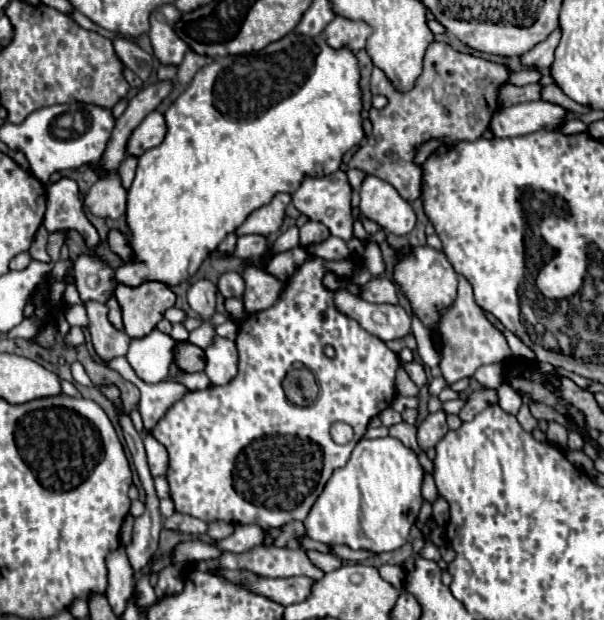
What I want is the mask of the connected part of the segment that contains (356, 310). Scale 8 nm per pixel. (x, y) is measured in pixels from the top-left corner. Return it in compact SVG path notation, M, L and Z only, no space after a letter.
M336 291L334 305L340 313L354 317L366 331L380 337L382 341L400 339L410 333L410 315L400 305L376 305L362 301L350 291Z

